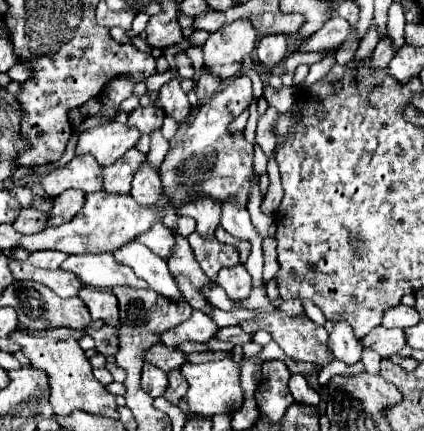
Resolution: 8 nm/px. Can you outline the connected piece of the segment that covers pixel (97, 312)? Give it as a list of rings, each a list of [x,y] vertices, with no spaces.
[[[83,286],[77,296],[81,296],[81,300],[87,304],[93,320],[103,320],[105,324],[117,326],[119,310],[117,310],[117,298],[111,290],[97,290]]]

